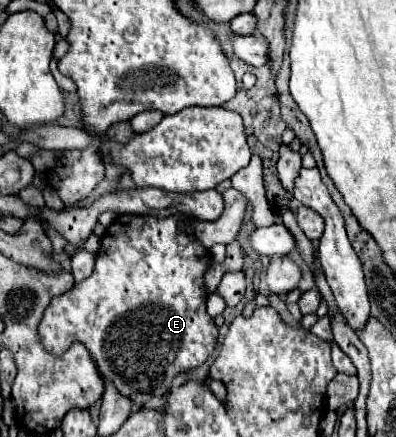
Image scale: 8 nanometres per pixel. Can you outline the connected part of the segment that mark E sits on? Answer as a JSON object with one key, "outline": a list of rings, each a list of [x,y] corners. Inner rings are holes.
{"outline":[[[117,216],[101,236],[93,274],[81,284],[75,284],[69,292],[53,298],[39,326],[39,336],[45,348],[53,354],[63,354],[74,342],[85,344],[101,372],[101,378],[113,382],[115,388],[139,408],[153,396],[169,392],[177,374],[205,364],[217,346],[219,330],[205,310],[207,294],[203,282],[213,258],[189,228],[183,228],[185,220],[191,220],[191,216]]]}

